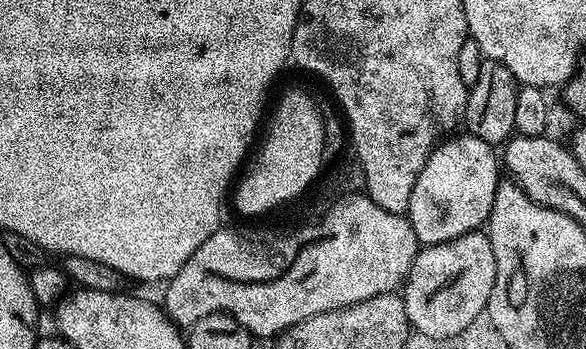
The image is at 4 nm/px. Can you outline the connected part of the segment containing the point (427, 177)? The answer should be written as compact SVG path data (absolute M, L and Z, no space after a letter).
M471 135L456 136L441 140L433 148L414 183L414 191L410 191L406 216L421 246L446 243L477 232L487 222L496 184L502 180L493 146Z

